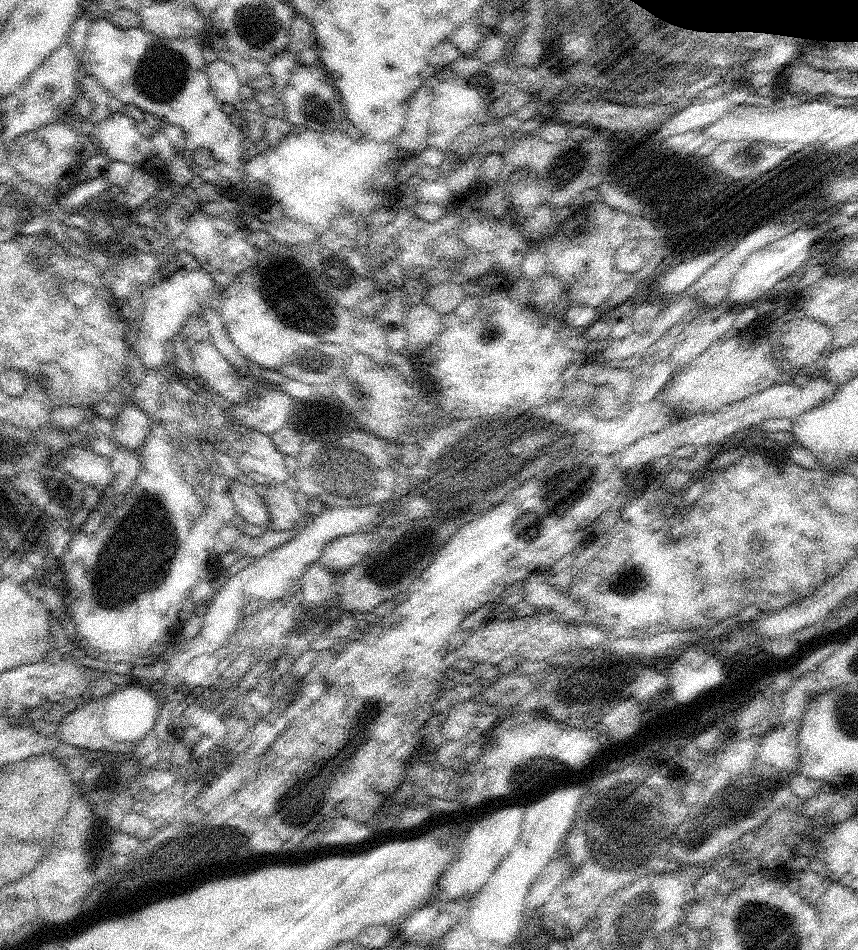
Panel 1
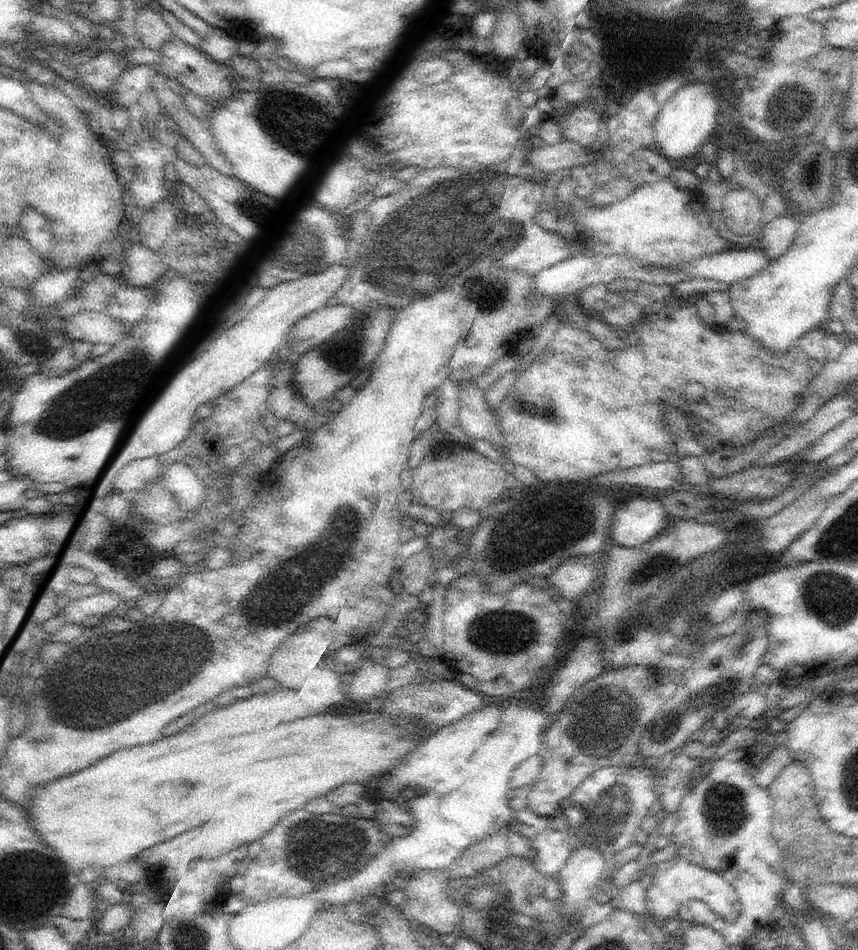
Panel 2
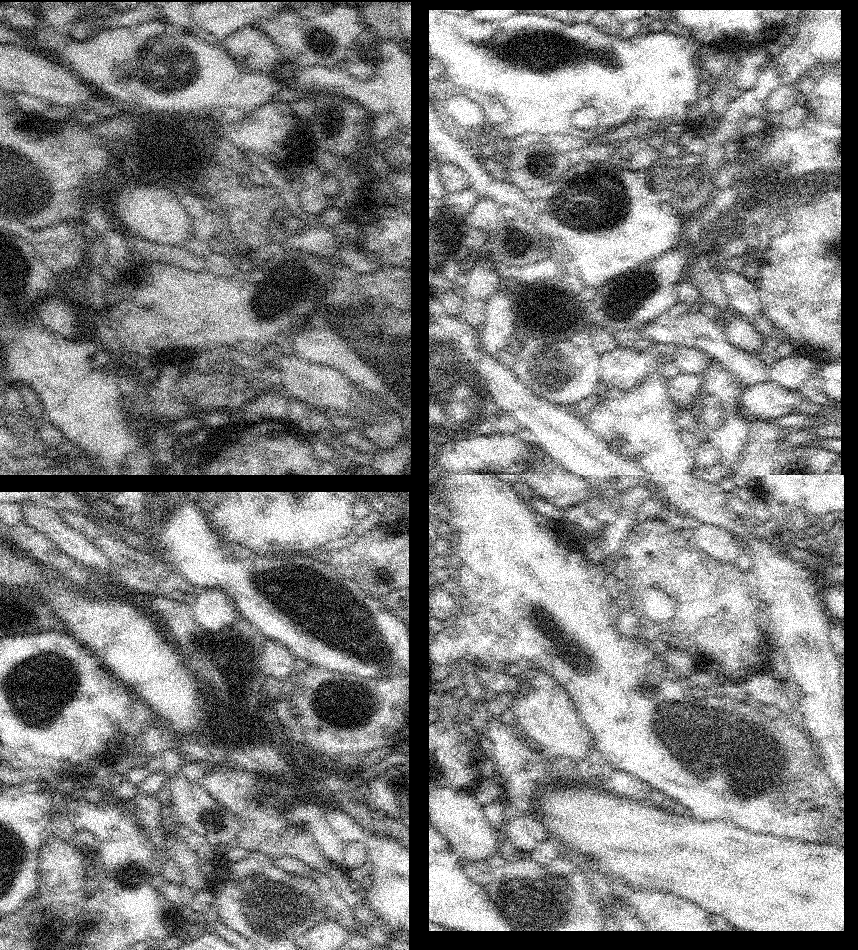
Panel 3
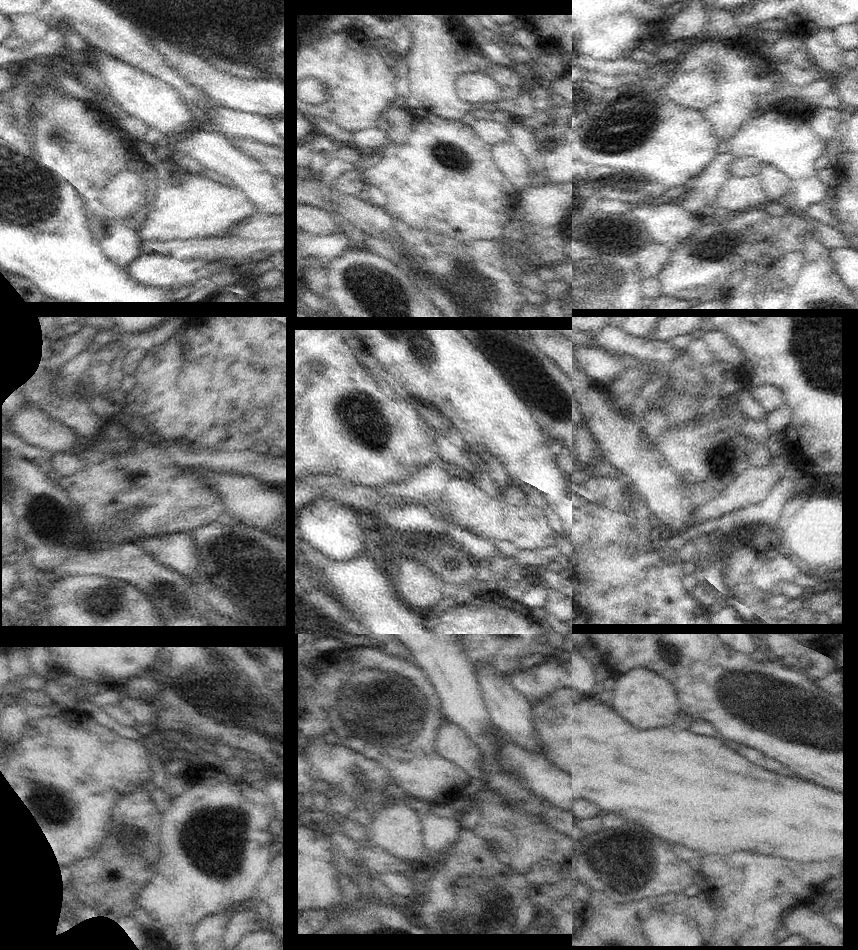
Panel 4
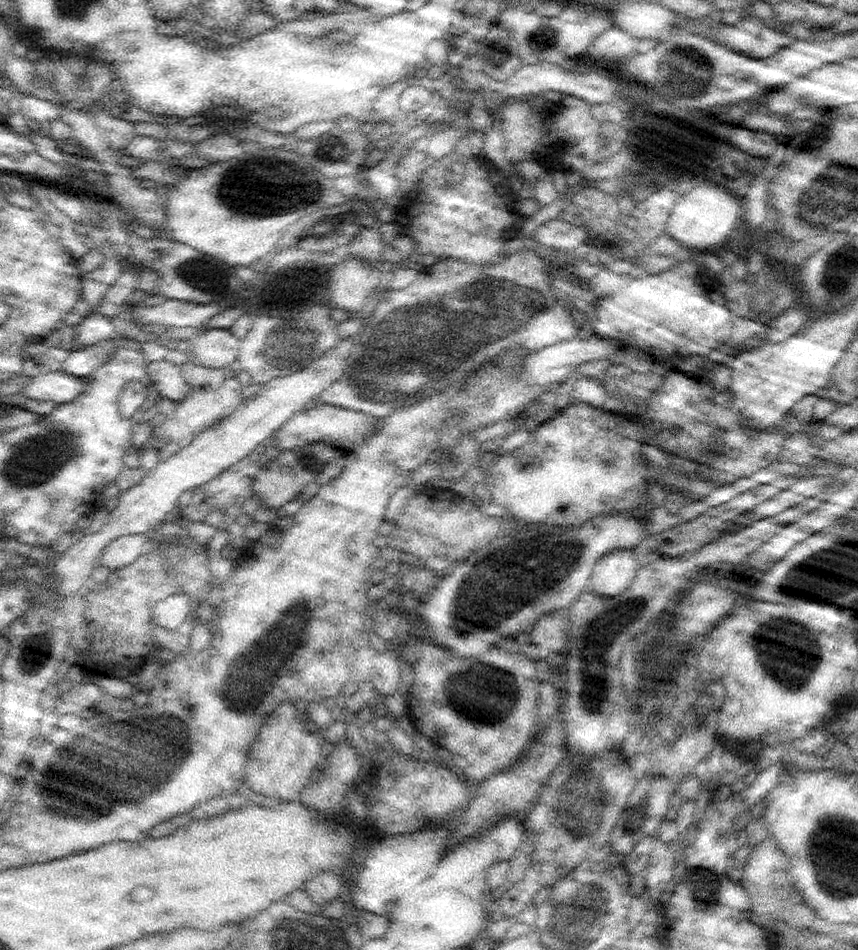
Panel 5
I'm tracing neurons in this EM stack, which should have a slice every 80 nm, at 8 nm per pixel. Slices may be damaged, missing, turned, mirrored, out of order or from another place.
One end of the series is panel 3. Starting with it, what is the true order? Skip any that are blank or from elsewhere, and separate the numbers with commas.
3, 5, 2, 1, 4

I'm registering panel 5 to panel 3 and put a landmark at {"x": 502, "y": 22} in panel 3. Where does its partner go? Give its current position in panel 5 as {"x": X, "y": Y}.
{"x": 377, "y": 14}

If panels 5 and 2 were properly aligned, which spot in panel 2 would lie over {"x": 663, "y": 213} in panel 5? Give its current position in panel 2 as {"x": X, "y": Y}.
{"x": 638, "y": 128}

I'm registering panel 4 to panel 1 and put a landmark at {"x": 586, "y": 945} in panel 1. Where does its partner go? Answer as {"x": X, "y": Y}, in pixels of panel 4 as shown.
{"x": 419, "y": 809}

